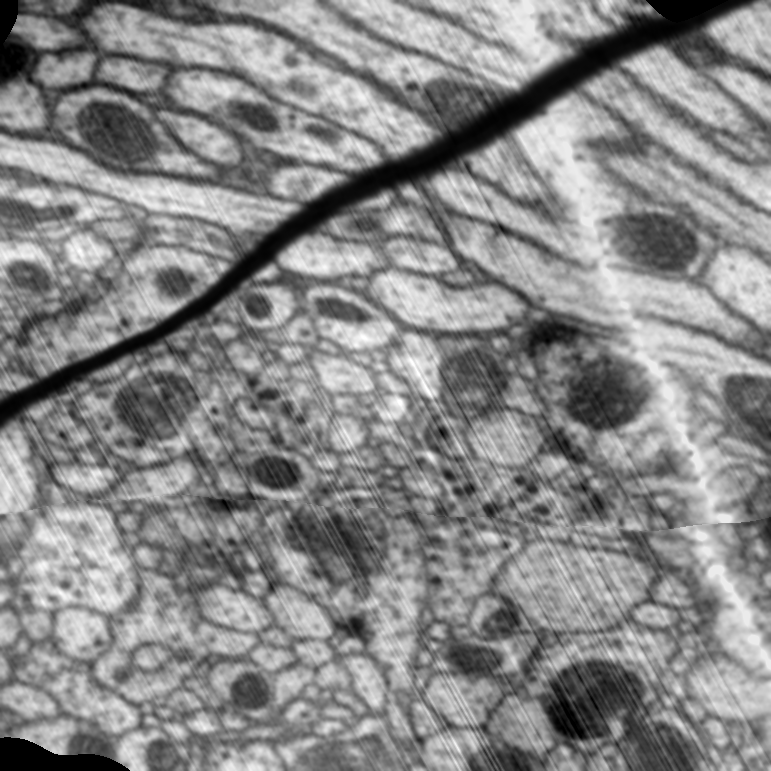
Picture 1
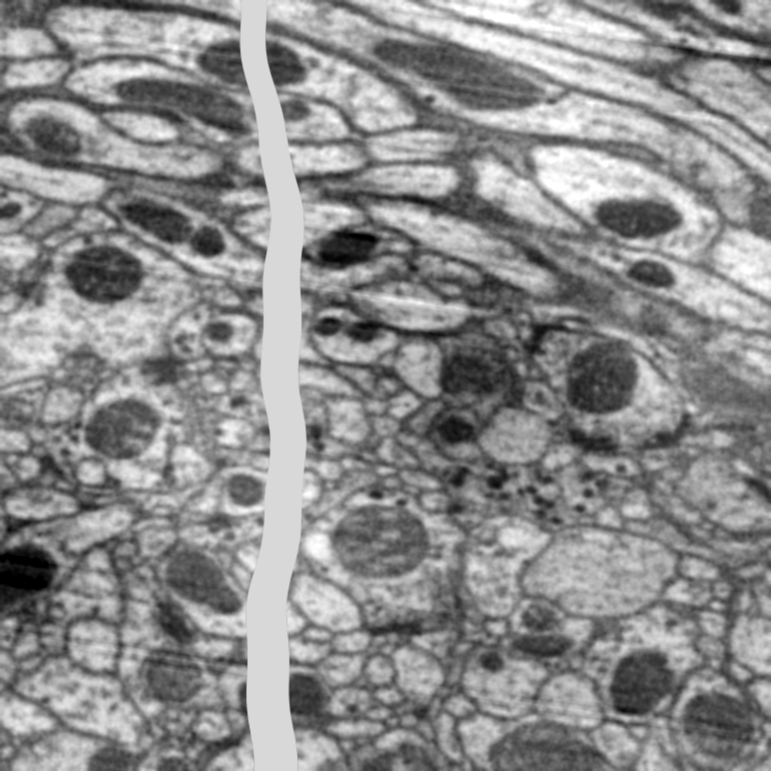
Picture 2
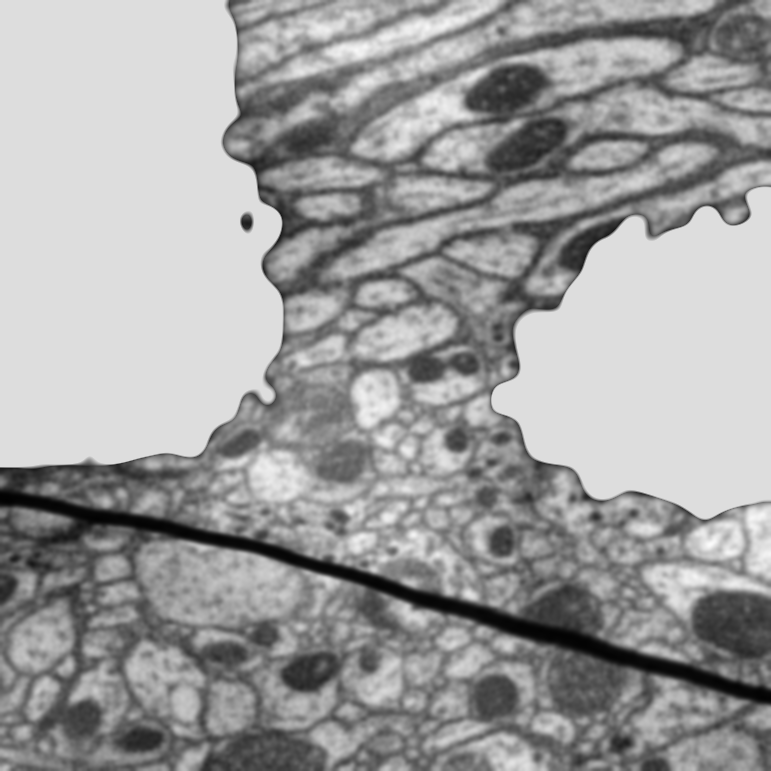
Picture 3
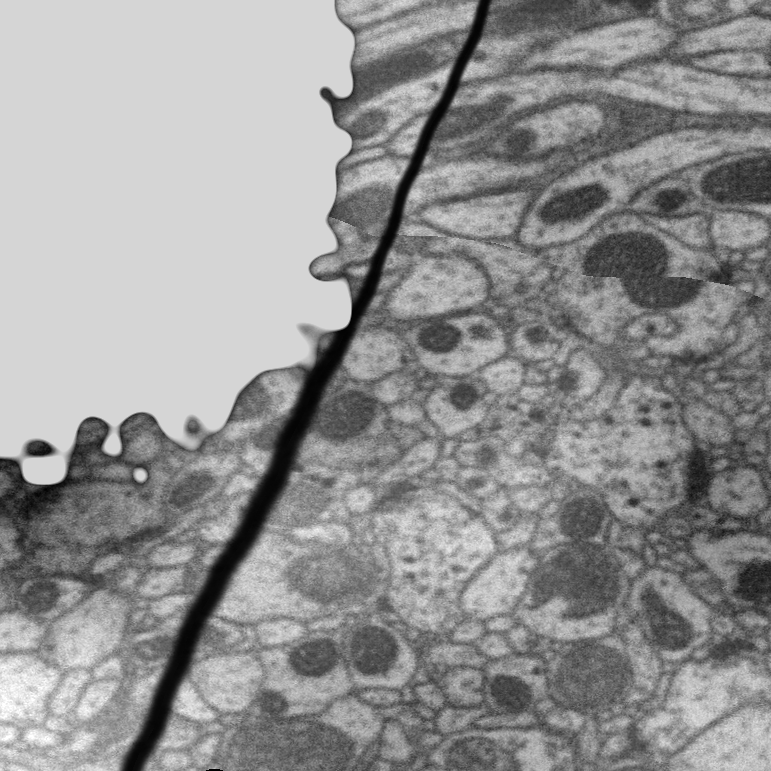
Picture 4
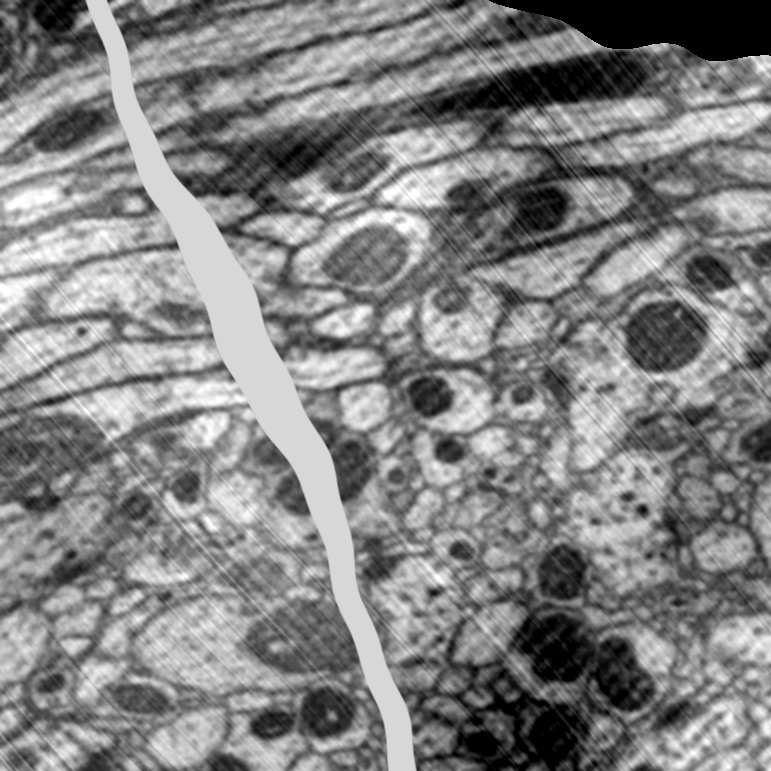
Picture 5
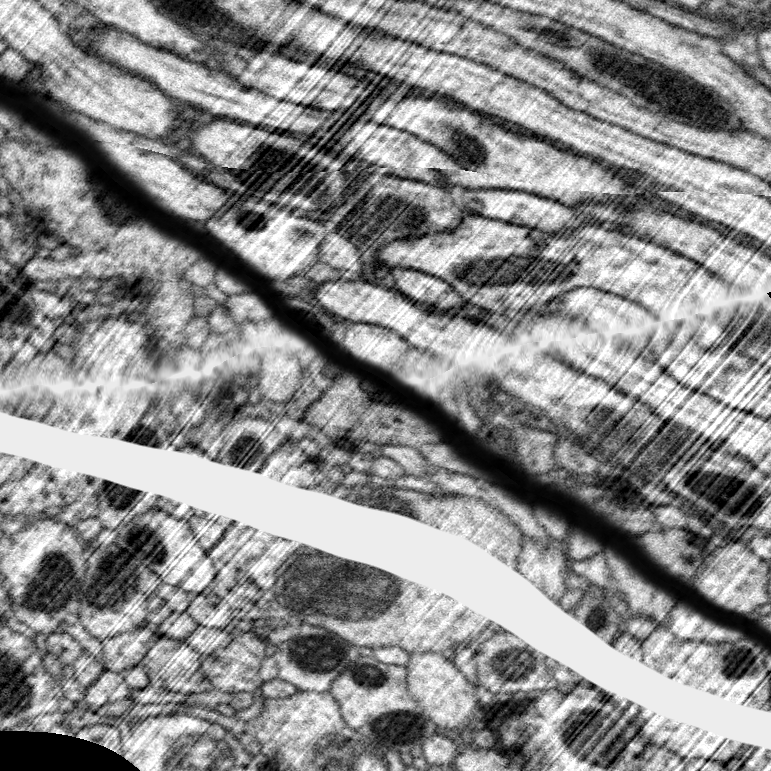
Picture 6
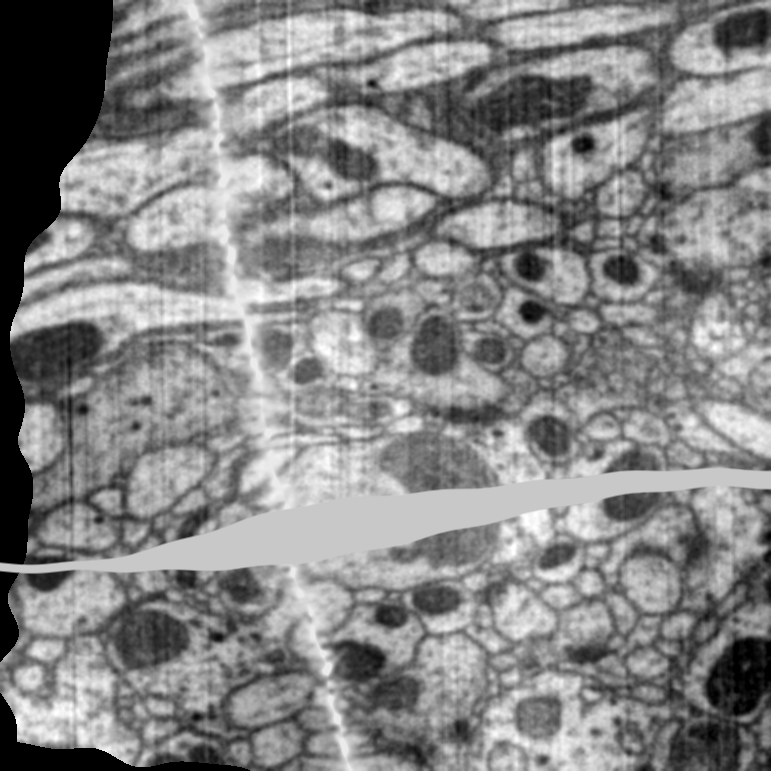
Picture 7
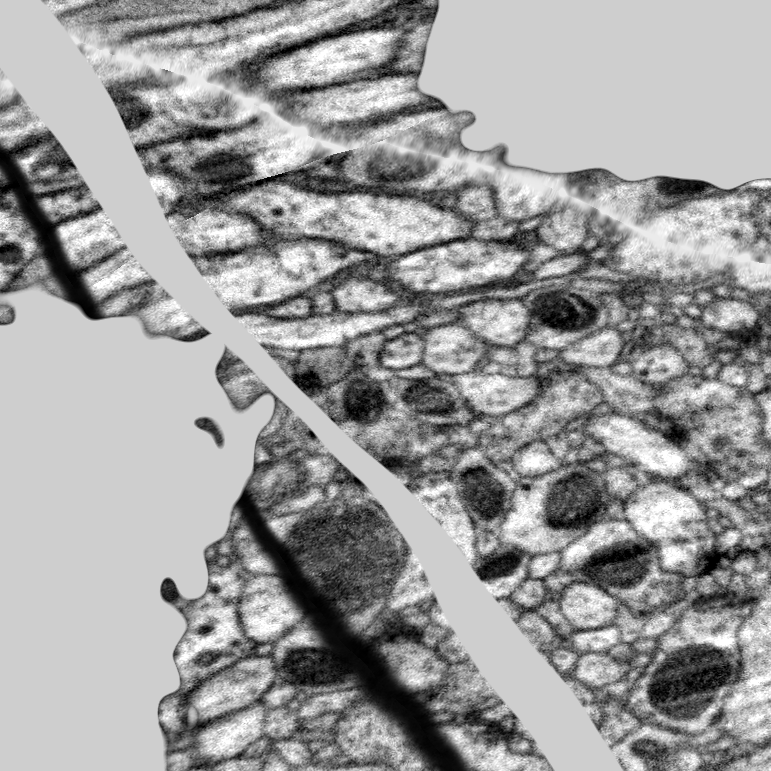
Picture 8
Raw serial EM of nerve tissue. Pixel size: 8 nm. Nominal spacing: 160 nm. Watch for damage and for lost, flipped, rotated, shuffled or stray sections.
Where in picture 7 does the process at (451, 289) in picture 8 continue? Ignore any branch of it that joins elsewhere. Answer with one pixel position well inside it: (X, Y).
(494, 226)

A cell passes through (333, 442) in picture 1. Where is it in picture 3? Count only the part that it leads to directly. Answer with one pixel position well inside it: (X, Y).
(447, 450)

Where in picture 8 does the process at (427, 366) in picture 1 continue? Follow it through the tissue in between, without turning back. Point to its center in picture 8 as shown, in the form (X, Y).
(368, 296)

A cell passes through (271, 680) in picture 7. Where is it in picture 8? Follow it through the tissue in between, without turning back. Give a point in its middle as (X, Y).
(231, 689)

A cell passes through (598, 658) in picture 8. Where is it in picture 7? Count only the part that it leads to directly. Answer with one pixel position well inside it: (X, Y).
(647, 663)

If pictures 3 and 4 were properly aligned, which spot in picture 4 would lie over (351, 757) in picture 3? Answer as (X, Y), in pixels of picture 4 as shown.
(358, 741)

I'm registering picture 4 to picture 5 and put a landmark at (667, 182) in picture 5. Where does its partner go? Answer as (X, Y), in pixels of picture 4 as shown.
(628, 113)

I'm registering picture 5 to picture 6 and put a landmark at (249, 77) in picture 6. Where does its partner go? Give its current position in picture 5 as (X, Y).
(561, 130)

